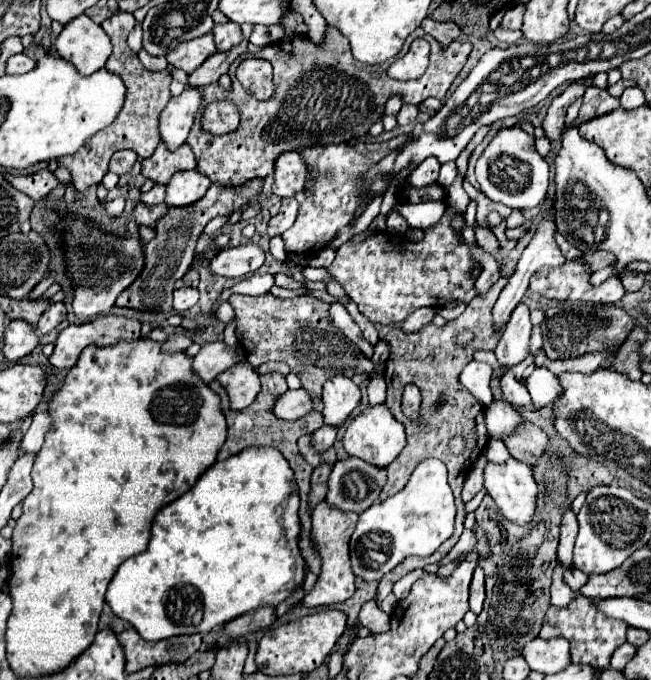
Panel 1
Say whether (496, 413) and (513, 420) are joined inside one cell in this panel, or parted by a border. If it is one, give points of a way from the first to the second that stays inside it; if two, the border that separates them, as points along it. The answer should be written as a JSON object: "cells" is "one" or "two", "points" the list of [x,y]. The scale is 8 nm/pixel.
{"cells":"one","points":[[504,420]]}

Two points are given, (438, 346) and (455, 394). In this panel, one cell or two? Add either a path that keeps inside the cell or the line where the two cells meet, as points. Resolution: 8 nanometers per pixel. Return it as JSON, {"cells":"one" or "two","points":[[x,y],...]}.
{"cells":"one","points":[[447,370]]}

